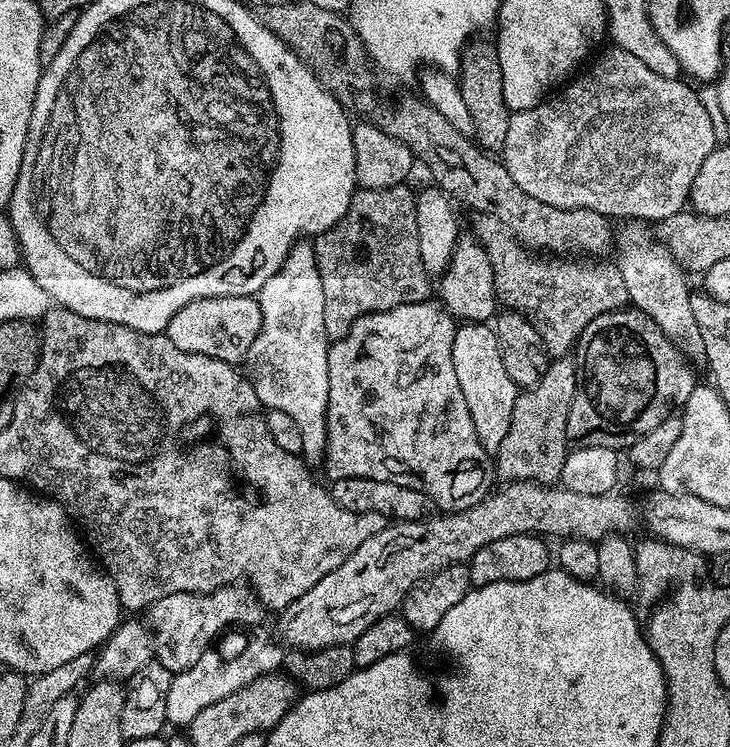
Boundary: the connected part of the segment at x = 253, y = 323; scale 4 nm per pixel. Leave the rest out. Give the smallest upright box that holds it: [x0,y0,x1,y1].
[166,296,262,365]

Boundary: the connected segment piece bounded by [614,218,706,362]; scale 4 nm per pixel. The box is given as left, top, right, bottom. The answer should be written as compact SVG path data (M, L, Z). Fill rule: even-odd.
M628 218L621 224L624 225L614 232L614 263L620 269L622 282L626 282L631 307L654 318L654 322L658 322L662 332L676 343L688 361L706 361L706 342L702 342L700 327L698 322L694 322L694 310L690 310L693 293L688 289L689 277L672 257L667 244L661 244L656 239L653 229L645 221Z

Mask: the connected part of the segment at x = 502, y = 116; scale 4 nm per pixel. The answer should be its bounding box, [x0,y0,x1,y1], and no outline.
[458,39,513,154]

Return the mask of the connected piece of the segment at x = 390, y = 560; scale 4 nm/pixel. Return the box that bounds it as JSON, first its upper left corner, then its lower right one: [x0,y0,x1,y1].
[276,480,636,650]

